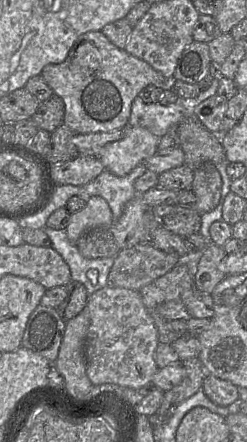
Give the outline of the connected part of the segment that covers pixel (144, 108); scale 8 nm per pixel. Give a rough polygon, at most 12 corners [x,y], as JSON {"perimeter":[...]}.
{"perimeter":[[221,72],[190,102],[164,106],[132,103],[128,126],[146,128],[161,139],[170,128],[193,115],[198,105],[217,94]]}

